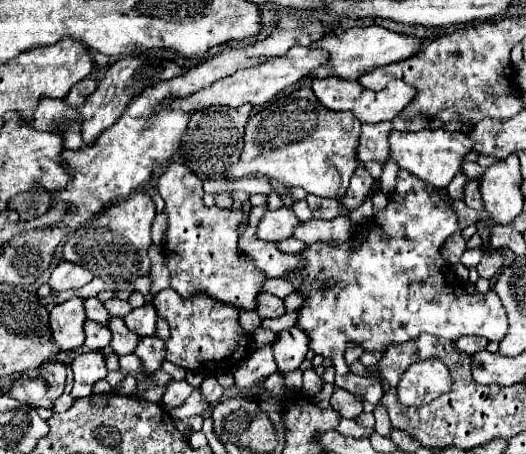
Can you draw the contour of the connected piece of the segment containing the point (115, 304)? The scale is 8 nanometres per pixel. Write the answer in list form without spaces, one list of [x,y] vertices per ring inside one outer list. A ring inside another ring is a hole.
[[[109,299],[103,303],[107,307],[107,311],[115,317],[125,317],[129,311],[131,311],[131,305],[127,301],[121,301],[121,299]]]

